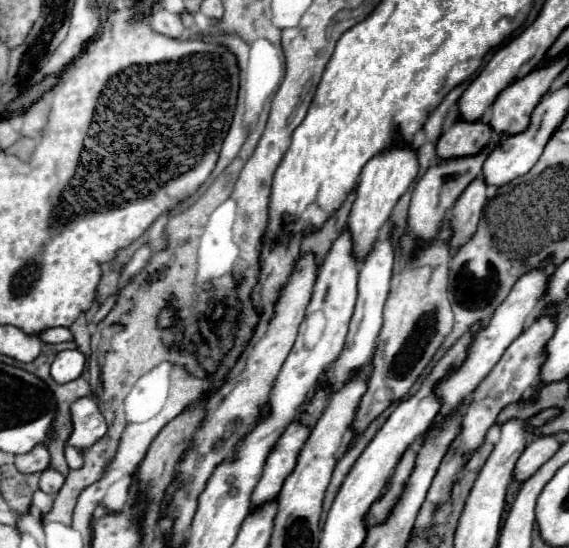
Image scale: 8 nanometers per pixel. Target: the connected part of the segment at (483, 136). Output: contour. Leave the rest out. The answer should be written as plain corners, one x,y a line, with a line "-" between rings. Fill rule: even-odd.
455,121
437,141
437,159
457,159
481,153
491,143
493,131
489,125

